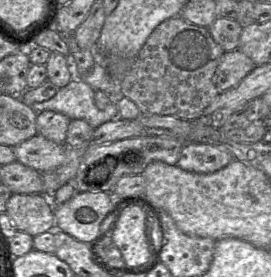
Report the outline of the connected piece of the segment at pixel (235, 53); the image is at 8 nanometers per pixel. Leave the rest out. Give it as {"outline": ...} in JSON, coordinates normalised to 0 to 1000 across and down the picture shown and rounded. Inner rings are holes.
{"outline":[[[878,177],[827,188],[797,245],[790,303],[808,332],[875,310],[937,245],[941,227]]]}

